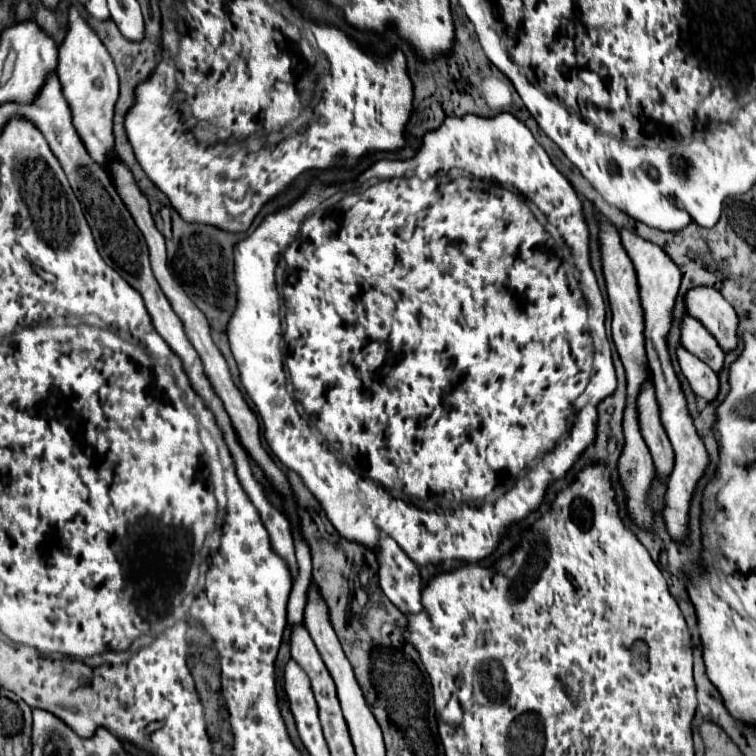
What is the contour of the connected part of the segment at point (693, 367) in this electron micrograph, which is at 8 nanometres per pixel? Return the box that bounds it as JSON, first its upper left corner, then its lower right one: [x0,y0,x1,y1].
[678,347,720,403]

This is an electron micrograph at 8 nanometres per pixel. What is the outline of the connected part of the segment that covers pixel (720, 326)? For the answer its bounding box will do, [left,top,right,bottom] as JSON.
[686,287,738,353]

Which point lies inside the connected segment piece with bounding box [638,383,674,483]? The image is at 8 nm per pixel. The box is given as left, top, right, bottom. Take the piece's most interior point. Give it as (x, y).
(654, 435)

